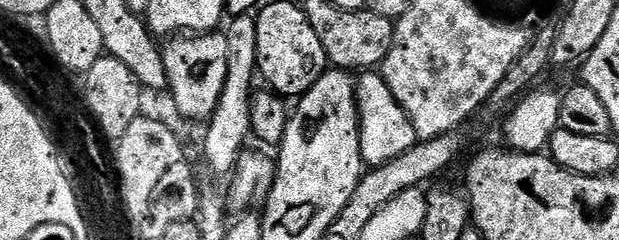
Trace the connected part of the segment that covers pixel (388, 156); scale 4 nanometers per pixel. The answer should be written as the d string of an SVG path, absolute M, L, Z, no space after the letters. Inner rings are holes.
M364 71L356 81L356 106L360 112L360 154L368 169L377 169L400 155L410 151L418 140L414 127L402 111L398 99L394 99L390 87L386 87L383 72Z

